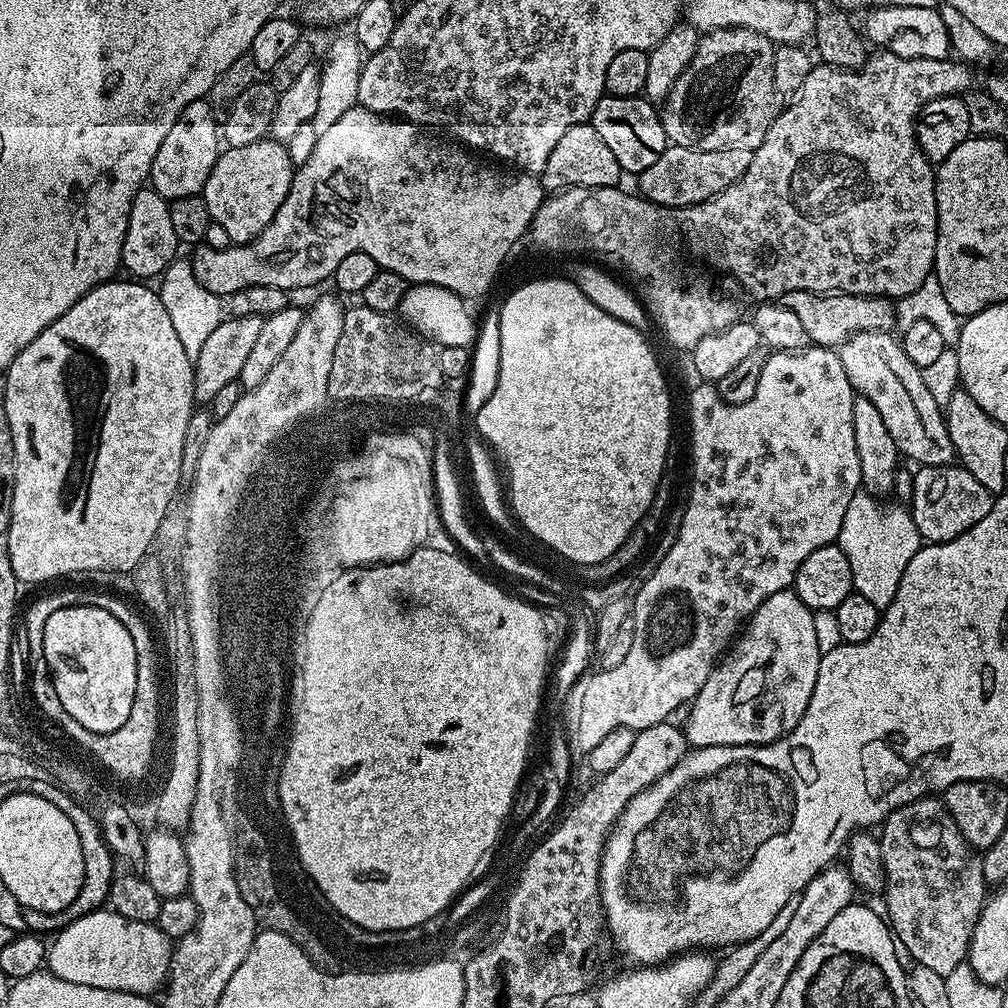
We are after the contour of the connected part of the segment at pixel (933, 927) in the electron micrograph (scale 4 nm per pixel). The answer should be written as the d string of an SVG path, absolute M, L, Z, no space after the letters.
M932 794L885 816L878 835L884 863L882 895L888 904L887 923L898 937L899 947L908 951L916 964L946 977L965 963L980 911L984 909L982 859L977 849L962 838L962 830L958 830L943 799Z

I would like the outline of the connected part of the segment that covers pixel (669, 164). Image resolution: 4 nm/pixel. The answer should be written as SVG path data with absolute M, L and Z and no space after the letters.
M673 144L660 155L658 162L646 166L646 170L639 173L639 195L649 204L657 205L664 210L692 208L696 204L714 198L722 190L741 180L746 174L746 166L750 166L752 153L751 148L694 150Z

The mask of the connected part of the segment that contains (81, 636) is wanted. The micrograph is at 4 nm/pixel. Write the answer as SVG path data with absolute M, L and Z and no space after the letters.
M73 604L50 614L43 633L42 660L55 675L66 714L87 732L118 730L130 718L138 682L134 638L126 626L114 614L106 614L104 608Z

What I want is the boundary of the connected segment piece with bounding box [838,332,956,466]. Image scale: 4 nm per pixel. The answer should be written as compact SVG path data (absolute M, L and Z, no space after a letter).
M859 332L840 345L838 355L842 362L842 370L846 370L846 378L850 382L856 396L865 396L874 402L874 406L882 413L882 419L890 430L894 442L898 446L901 457L917 460L917 465L942 466L952 464L956 460L956 451L950 442L948 427L944 421L945 413L942 405L934 402L934 394L926 387L923 371L906 358L899 339L895 340L892 332Z

